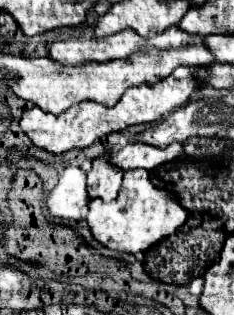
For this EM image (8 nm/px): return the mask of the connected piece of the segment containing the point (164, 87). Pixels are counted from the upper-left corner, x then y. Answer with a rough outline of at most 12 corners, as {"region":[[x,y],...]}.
{"region":[[196,67],[132,87],[114,107],[84,101],[62,115],[38,107],[20,129],[52,155],[158,121],[198,89]]}

